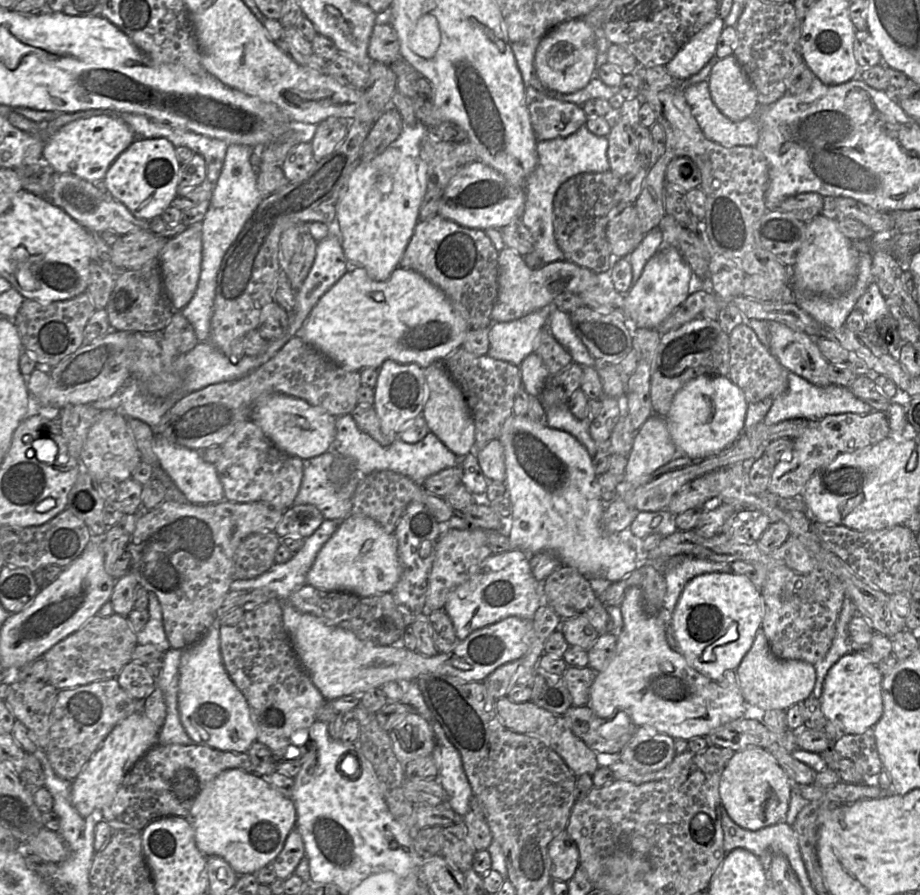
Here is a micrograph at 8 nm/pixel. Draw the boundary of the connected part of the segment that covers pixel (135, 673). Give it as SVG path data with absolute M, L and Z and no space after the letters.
M130 661L117 676L119 685L131 697L145 700L156 688L156 679L146 670L145 664Z

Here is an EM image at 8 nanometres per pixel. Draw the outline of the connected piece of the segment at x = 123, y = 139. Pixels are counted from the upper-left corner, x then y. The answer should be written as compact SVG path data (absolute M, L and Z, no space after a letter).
M98 115L72 121L47 141L43 161L61 174L72 174L94 184L101 184L106 172L136 139L130 127L119 117Z

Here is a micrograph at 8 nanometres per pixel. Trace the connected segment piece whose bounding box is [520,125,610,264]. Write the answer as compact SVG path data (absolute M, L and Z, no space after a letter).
M586 125L581 126L567 137L538 141L537 166L523 184L526 202L520 220L530 231L534 251L541 257L544 264L567 261L554 235L553 201L558 188L567 179L579 173L608 171L610 165L607 149L607 136L597 136L591 133Z

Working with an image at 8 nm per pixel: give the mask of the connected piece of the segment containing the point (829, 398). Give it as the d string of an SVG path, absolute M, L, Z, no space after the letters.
M788 373L788 389L773 399L772 405L763 422L770 426L789 419L820 420L828 415L842 413L868 414L874 409L857 398L848 387L830 384L825 387L816 386L801 376Z

